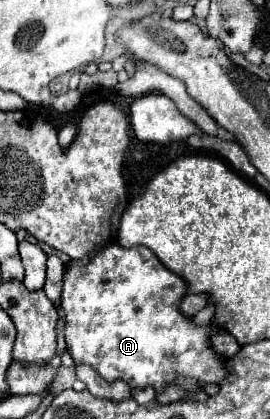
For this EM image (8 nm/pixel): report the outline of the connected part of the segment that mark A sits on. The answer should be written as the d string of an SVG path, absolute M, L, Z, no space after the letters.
M108 243L90 261L92 256L94 255L91 254L81 260L70 260L65 264L65 267L72 265L86 265L86 267L66 269L62 305L58 305L57 310L62 323L66 323L64 327L66 345L70 347L76 365L80 363L92 365L108 383L122 379L130 387L152 385L156 391L162 391L166 385L180 385L188 391L198 391L200 389L198 381L216 385L228 373L228 369L222 363L222 355L218 355L208 345L210 333L216 327L214 325L198 327L194 325L192 317L180 313L178 303L186 293L186 283L182 277L166 269L162 261L148 247L140 245L126 249L118 243Z

